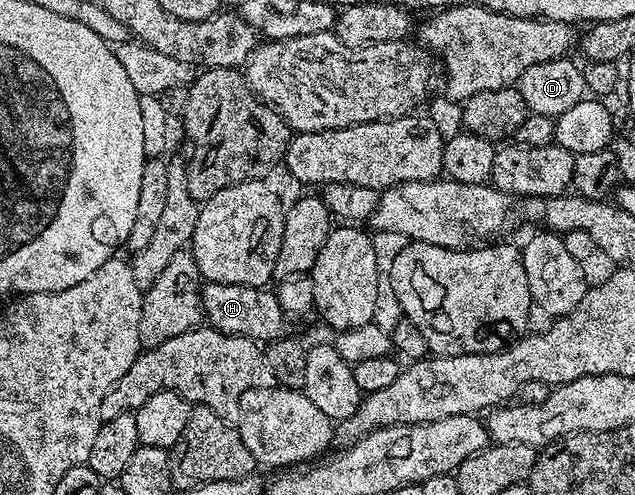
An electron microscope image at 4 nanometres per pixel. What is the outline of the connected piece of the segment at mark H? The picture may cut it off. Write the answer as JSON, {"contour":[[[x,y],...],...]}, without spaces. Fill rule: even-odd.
{"contour":[[[206,282],[201,290],[201,308],[208,326],[215,331],[224,333],[224,335],[246,336],[257,343],[270,343],[286,334],[285,323],[287,324],[287,316],[283,314],[276,294],[269,289],[231,285],[230,283]]]}

